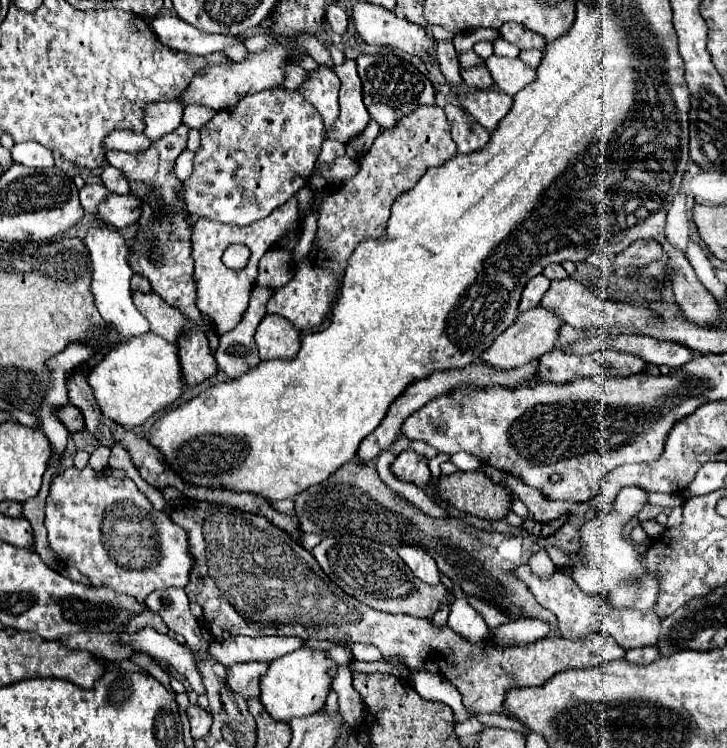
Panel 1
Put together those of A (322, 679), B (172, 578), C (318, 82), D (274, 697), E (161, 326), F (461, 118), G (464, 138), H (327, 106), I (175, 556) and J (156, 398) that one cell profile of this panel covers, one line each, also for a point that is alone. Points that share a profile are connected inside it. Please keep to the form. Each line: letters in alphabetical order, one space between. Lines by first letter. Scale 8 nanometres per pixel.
A D
B I
C H
E
F G
J

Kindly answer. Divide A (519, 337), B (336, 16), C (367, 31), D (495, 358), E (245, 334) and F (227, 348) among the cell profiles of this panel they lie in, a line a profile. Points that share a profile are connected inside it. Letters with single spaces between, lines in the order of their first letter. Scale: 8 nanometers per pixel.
A D
B
C
E F

